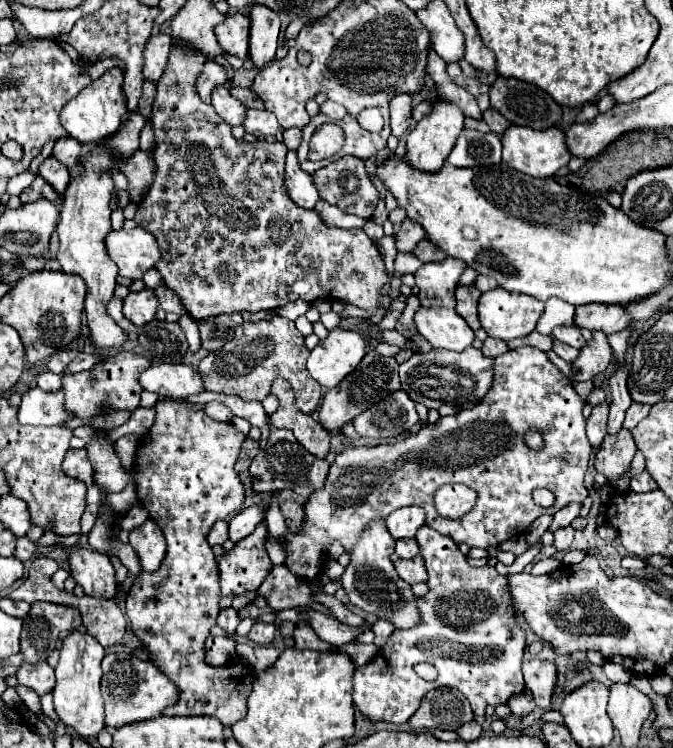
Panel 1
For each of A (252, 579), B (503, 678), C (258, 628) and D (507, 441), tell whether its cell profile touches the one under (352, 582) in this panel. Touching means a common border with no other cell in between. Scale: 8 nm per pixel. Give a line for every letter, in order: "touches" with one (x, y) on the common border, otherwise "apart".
A: apart
B: touches (421, 617)
C: apart
D: touches (363, 531)

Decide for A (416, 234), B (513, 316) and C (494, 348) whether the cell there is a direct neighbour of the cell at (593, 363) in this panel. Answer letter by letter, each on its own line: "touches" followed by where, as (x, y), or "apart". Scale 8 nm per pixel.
A: apart
B: apart
C: apart

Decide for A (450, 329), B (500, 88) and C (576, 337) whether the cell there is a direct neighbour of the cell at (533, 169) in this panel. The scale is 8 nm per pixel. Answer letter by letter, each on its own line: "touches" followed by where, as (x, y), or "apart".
A: apart
B: touches (533, 127)
C: apart

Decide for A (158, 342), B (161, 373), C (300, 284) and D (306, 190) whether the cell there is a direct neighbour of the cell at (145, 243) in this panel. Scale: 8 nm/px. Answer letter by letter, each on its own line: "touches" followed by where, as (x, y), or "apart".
A: apart
B: apart
C: touches (154, 237)
D: apart

